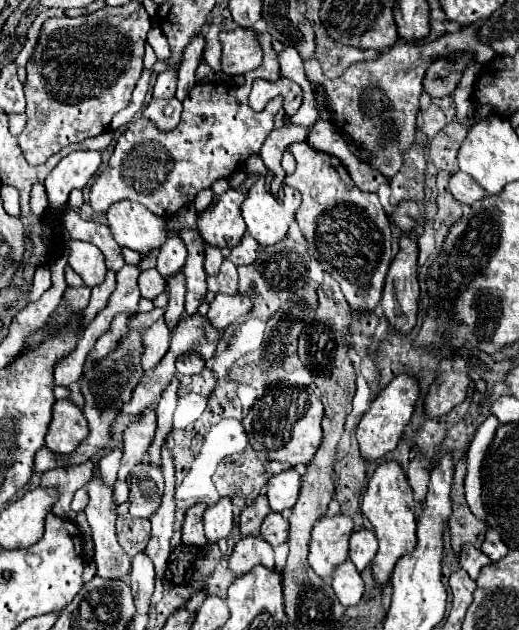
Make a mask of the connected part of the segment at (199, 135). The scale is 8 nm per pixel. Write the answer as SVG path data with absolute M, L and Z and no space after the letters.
M257 33L261 37L261 49L263 49L263 63L261 67L257 67L255 71L249 71L249 75L245 75L245 85L243 87L235 87L235 85L221 85L221 83L205 83L205 85L195 85L193 91L189 91L187 99L183 101L183 115L181 115L181 123L173 129L173 131L160 131L155 124L145 117L131 123L128 130L119 135L117 145L111 153L111 159L107 163L107 167L99 173L99 177L95 179L95 183L91 185L91 207L97 213L107 213L107 209L123 199L129 201L137 201L143 203L151 213L163 217L163 219L171 219L183 205L187 205L189 201L195 199L195 195L201 189L211 187L211 183L215 179L221 177L229 177L241 163L241 167L245 165L247 157L253 153L259 153L263 141L267 139L267 135L273 131L273 121L271 115L275 119L277 111L283 105L281 97L273 97L265 109L261 113L251 111L249 107L249 93L251 93L251 85L255 79L279 79L279 63L277 63L277 53L271 47L271 35L265 33Z

